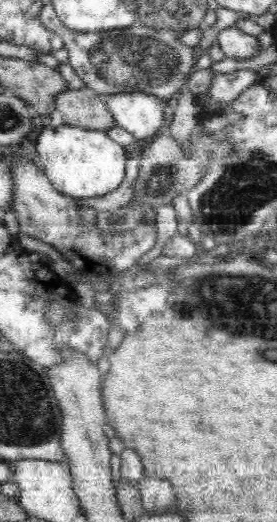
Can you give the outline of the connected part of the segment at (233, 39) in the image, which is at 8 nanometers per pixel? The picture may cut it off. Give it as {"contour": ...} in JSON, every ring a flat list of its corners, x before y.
{"contour":[[237,26,225,28,218,35,217,41,226,58,241,60,255,57,259,54,257,36,241,31]]}

